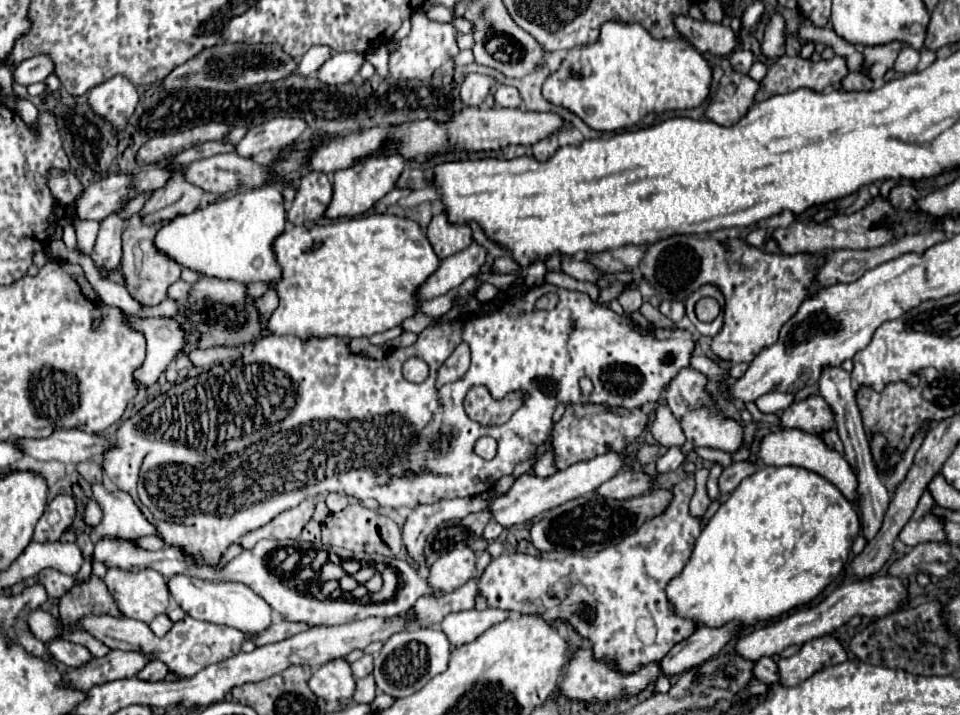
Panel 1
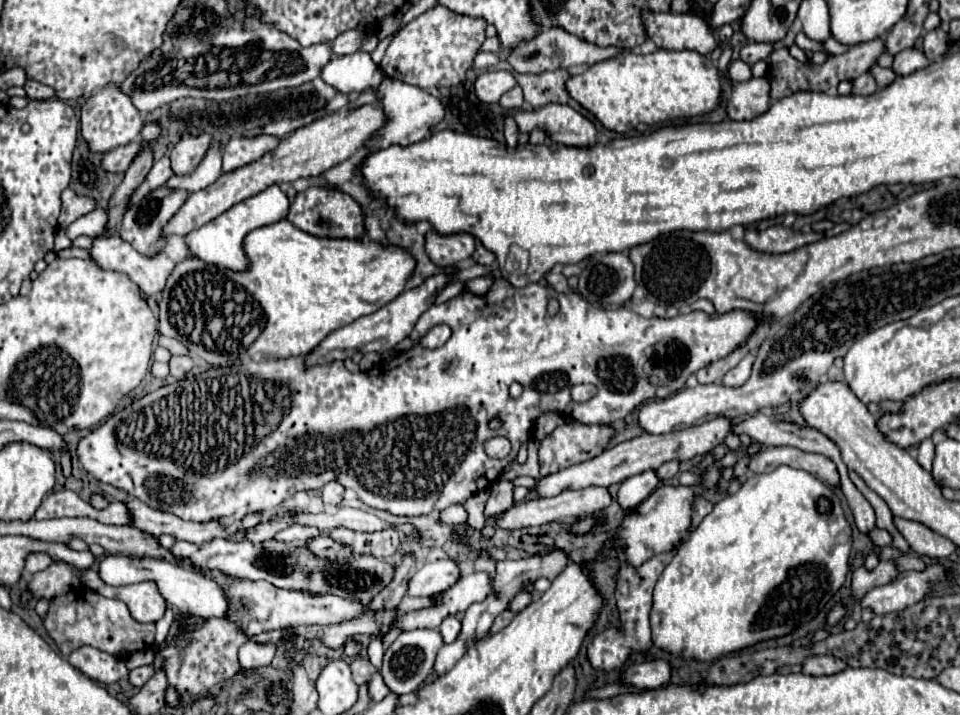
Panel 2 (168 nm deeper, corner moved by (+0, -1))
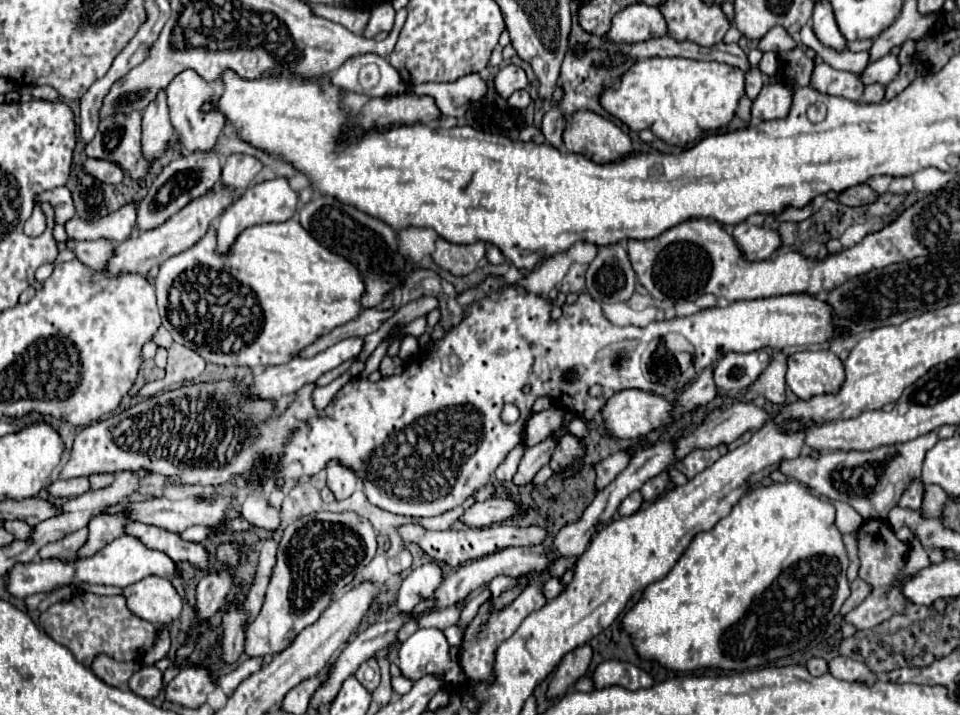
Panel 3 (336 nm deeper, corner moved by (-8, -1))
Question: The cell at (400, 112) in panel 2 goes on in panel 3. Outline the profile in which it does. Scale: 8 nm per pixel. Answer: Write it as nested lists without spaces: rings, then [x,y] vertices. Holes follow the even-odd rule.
[[[469,73],[451,83],[423,83],[411,87],[417,95],[431,95],[443,117],[463,117],[471,103],[487,95],[487,83],[479,73]]]

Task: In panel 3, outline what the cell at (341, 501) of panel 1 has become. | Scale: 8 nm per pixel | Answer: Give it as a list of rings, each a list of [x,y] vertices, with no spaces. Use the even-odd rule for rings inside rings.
[[[329,461],[325,475],[327,485],[337,499],[347,499],[357,487],[357,473],[353,473],[353,469],[345,469],[345,465],[341,465],[339,461]]]

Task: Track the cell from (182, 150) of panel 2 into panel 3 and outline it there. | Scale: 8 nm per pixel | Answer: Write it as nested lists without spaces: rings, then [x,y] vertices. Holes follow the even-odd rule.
[[[185,69],[177,77],[173,77],[173,81],[165,87],[165,93],[167,93],[167,103],[169,103],[171,123],[175,127],[175,133],[181,137],[183,149],[187,149],[187,151],[213,149],[213,145],[225,125],[225,117],[219,111],[201,113],[201,105],[209,99],[217,99],[221,95],[221,85],[205,81],[193,69]]]

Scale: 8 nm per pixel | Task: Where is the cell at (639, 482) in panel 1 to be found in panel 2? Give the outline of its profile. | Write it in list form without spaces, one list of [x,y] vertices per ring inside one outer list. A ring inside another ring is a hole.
[[[587,487],[587,489],[579,489],[579,491],[565,491],[565,493],[559,493],[557,497],[531,499],[531,501],[515,503],[509,511],[505,511],[503,515],[497,517],[497,525],[503,529],[519,529],[519,527],[531,527],[531,525],[545,525],[551,521],[569,523],[579,515],[607,509],[611,505],[611,501],[613,499],[611,499],[611,493],[607,487]]]

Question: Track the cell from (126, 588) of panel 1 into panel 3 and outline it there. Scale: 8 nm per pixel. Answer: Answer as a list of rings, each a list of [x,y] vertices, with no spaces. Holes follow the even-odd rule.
[[[149,575],[123,591],[127,607],[141,619],[163,627],[179,617],[183,601],[167,577]]]

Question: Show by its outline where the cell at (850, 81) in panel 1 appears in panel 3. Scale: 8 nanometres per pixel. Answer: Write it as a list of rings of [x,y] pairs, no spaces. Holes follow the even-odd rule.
[[[873,83],[873,85],[865,87],[865,93],[863,93],[865,103],[881,103],[883,97],[885,97],[885,85]]]

